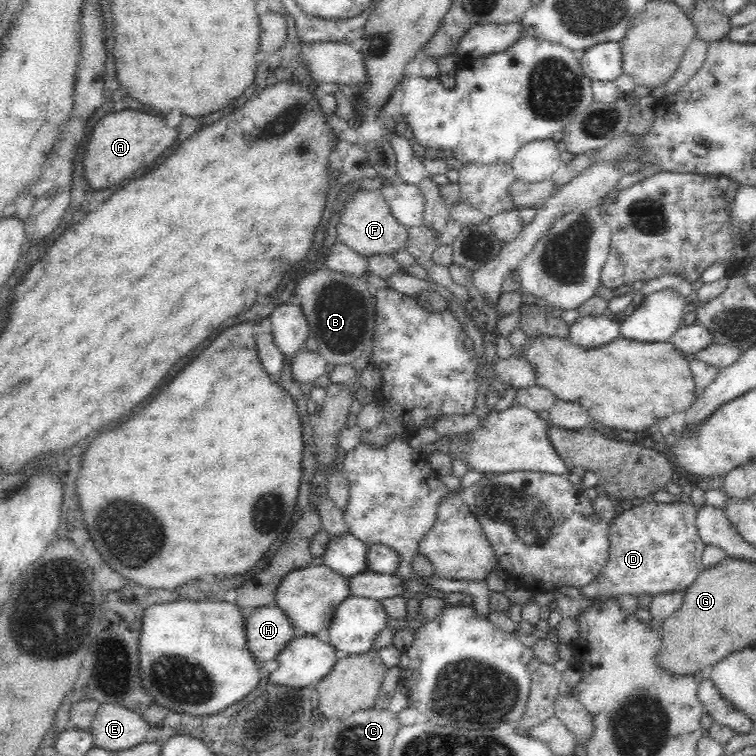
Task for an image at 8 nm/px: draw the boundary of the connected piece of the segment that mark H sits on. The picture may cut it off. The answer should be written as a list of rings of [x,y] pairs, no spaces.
[[[276,603],[256,607],[246,620],[248,646],[260,664],[276,659],[296,637],[294,624]]]

